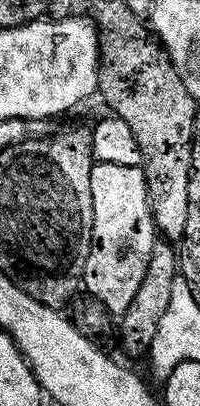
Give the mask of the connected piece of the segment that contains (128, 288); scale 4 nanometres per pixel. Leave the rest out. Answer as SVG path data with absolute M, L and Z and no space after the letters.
M92 162L91 176L89 177L89 189L93 197L93 225L91 226L91 248L87 254L87 260L83 266L82 286L85 288L86 294L97 297L97 301L101 301L111 311L112 315L122 316L125 309L129 309L129 301L133 301L133 297L137 294L137 289L141 289L141 277L145 277L145 269L149 269L149 257L153 253L153 245L157 241L157 228L155 219L151 214L150 201L147 199L146 177L142 166L130 167L129 165L109 165L108 163Z

